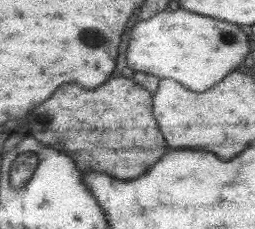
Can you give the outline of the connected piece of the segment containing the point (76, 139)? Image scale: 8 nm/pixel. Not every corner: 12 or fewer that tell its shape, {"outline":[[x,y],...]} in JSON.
{"outline":[[134,79],[64,84],[32,137],[80,172],[142,176],[168,150]]}

